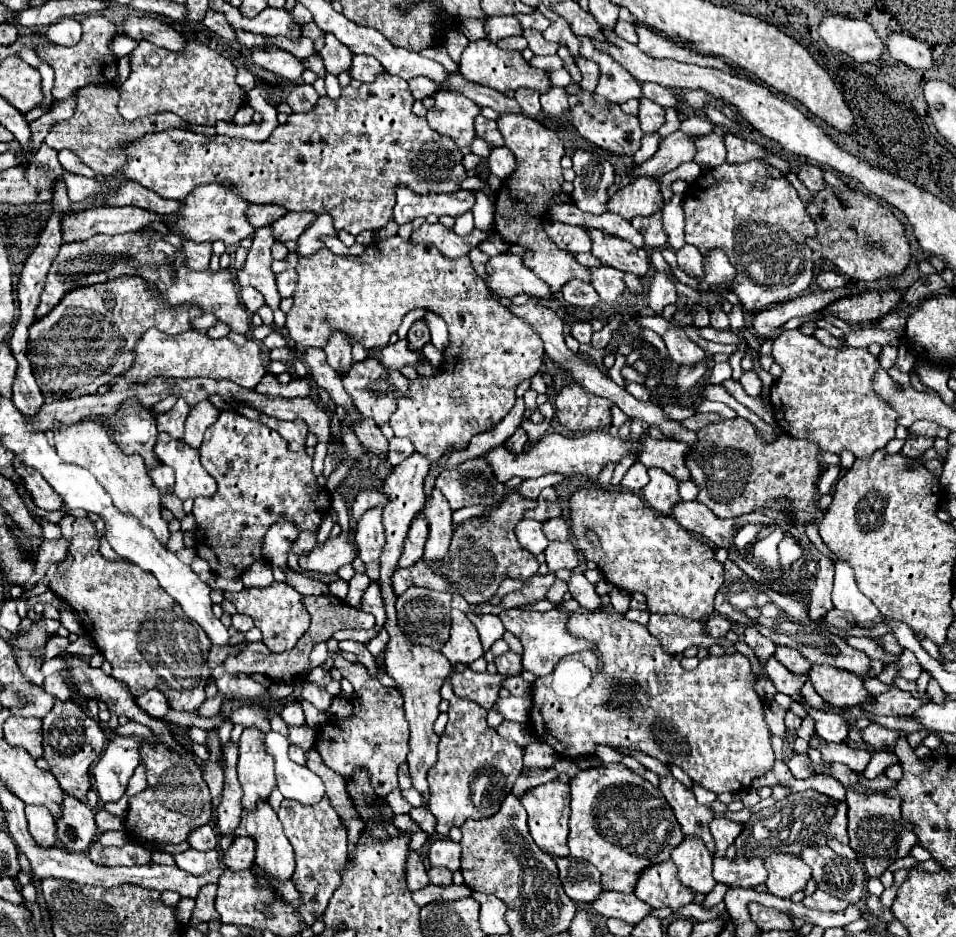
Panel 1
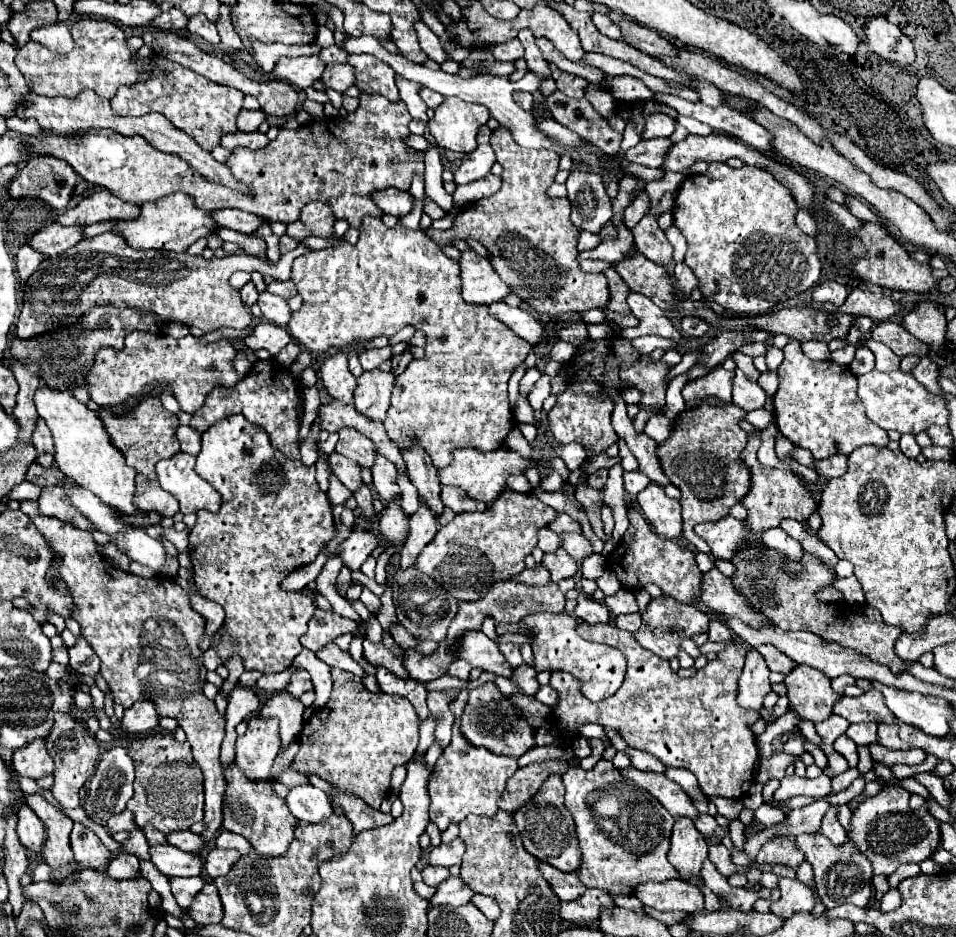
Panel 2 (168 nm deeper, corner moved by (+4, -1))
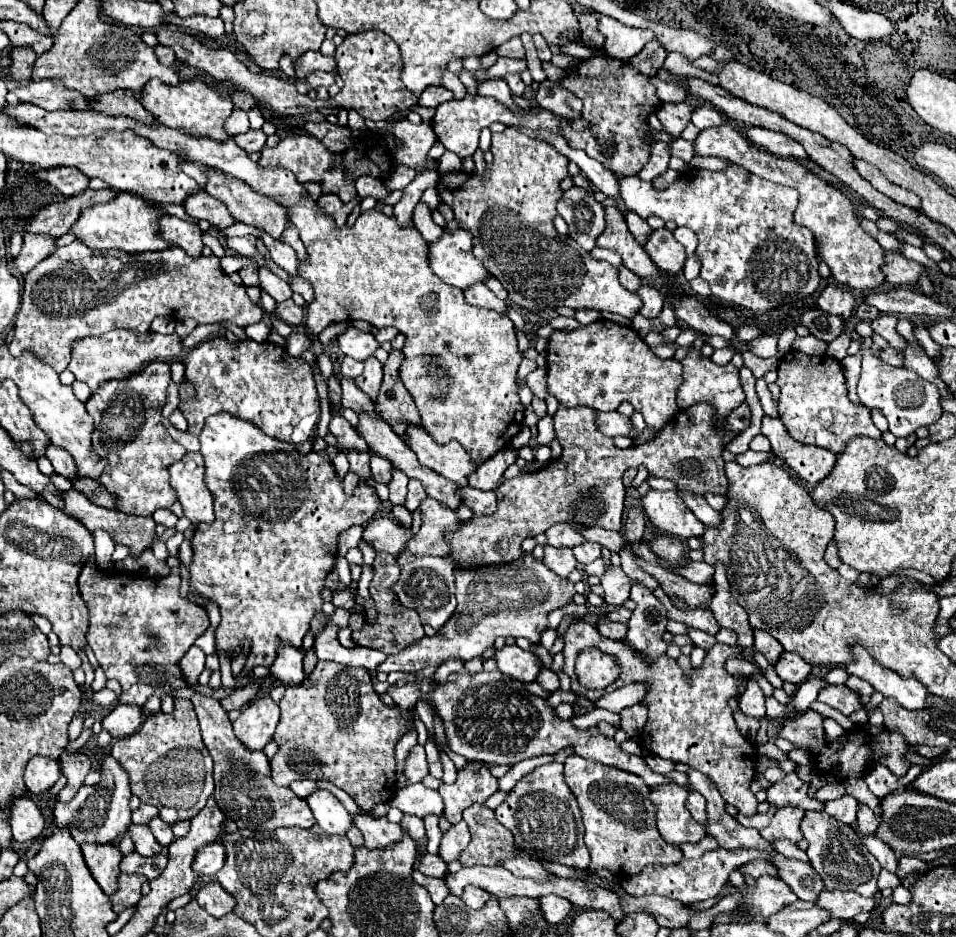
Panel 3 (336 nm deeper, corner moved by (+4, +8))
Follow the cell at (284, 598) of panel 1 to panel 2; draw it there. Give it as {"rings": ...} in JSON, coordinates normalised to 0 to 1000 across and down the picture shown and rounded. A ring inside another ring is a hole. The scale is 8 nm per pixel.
{"rings":[[[246,443],[235,445],[212,462],[204,503],[233,530],[233,539],[225,550],[217,545],[206,547],[206,560],[198,569],[198,594],[202,599],[204,624],[210,637],[235,650],[231,684],[225,688],[225,695],[233,710],[237,710],[244,699],[250,699],[256,716],[294,718],[302,714],[304,705],[313,699],[313,680],[321,673],[321,665],[329,652],[329,644],[319,633],[294,629],[298,605],[319,605],[327,601],[336,584],[350,575],[346,537],[329,513],[329,496],[319,498],[315,492],[300,490],[281,473],[281,464],[273,456],[260,454],[258,447]]]}

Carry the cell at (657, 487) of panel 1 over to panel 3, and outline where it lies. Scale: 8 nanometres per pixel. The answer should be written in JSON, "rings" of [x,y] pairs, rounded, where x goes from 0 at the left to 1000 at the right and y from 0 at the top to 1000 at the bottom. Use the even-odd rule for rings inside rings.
{"rings":[[[679,523],[673,531],[673,542],[679,555],[687,561],[689,568],[702,570],[708,574],[735,572],[737,561],[723,549],[714,531],[708,525],[687,525]]]}

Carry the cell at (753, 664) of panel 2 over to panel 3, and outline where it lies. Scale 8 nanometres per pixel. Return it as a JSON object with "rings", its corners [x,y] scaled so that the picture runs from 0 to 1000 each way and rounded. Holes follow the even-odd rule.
{"rings":[[[788,724],[781,726],[781,734],[773,745],[773,756],[777,762],[788,764],[788,766],[800,764],[800,743]]]}

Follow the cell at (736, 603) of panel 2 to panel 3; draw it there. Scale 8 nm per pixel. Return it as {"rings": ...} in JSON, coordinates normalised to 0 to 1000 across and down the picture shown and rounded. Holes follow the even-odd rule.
{"rings":[[[721,598],[717,604],[710,604],[704,610],[717,615],[719,619],[723,619],[727,623],[744,623],[748,606],[744,602],[740,602],[740,600],[725,600],[725,598]]]}

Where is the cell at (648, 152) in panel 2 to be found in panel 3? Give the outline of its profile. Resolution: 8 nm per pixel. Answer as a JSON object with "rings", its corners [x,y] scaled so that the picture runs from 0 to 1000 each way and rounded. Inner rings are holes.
{"rings":[[[706,147],[700,152],[700,160],[702,160],[702,166],[708,166],[708,169],[714,169],[717,173],[721,173],[727,164],[725,164],[725,154],[714,149],[714,147]]]}

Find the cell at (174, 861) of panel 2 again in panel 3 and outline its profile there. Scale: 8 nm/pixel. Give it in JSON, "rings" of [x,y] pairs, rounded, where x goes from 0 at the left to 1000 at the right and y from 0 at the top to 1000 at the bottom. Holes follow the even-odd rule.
{"rings":[[[137,879],[137,892],[139,892],[139,899],[141,899],[141,907],[150,914],[160,914],[160,911],[166,911],[171,905],[166,903],[166,899],[162,899],[160,894],[160,888],[156,888],[156,882],[143,882],[143,879]]]}

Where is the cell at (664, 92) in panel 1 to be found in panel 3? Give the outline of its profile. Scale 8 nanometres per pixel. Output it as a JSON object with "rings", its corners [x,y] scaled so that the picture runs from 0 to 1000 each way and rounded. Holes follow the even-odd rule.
{"rings":[[[777,134],[777,141],[783,147],[783,152],[788,152],[790,156],[798,156],[798,160],[804,160],[813,166],[844,169],[840,156],[817,141],[806,141],[806,139],[800,139],[794,134]]]}

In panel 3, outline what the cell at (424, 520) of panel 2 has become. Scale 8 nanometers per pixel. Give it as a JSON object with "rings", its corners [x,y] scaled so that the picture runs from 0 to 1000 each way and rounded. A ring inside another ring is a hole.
{"rings":[[[445,531],[438,540],[440,546],[440,564],[438,568],[426,578],[426,587],[430,591],[440,593],[468,593],[470,583],[463,576],[465,566],[476,566],[482,557],[476,546],[453,531]]]}

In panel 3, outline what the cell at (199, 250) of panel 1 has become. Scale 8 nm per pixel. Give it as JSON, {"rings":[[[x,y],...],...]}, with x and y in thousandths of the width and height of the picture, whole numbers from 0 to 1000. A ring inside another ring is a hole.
{"rings":[[[258,250],[258,252],[250,252],[250,254],[248,252],[246,254],[235,254],[235,263],[242,265],[242,267],[246,267],[252,273],[267,275],[271,280],[271,284],[275,284],[275,275],[267,267],[267,252]]]}

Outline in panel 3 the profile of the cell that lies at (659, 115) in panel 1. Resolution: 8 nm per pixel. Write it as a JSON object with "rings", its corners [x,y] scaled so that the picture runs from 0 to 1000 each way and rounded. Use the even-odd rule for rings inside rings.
{"rings":[[[717,109],[710,111],[691,111],[691,115],[687,117],[687,126],[691,128],[696,141],[700,141],[702,145],[710,145],[717,134],[721,132],[725,115]]]}

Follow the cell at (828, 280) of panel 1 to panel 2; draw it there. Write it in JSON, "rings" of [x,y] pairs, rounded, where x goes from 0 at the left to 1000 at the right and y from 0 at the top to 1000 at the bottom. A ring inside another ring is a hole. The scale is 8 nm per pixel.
{"rings":[[[863,300],[863,302],[859,302],[859,304],[853,306],[853,311],[850,311],[850,323],[855,323],[855,326],[871,323],[871,326],[880,328],[884,323],[886,315],[888,315],[888,311],[882,304],[878,304],[873,300]]]}

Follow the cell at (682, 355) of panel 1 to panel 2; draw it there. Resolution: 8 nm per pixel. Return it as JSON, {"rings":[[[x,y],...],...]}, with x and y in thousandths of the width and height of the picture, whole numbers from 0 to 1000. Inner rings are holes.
{"rings":[[[658,313],[656,323],[660,328],[660,334],[668,340],[668,347],[660,351],[652,351],[650,358],[654,358],[654,362],[664,362],[673,358],[689,358],[704,364],[712,364],[712,355],[704,349],[698,336],[679,317],[671,313]]]}

